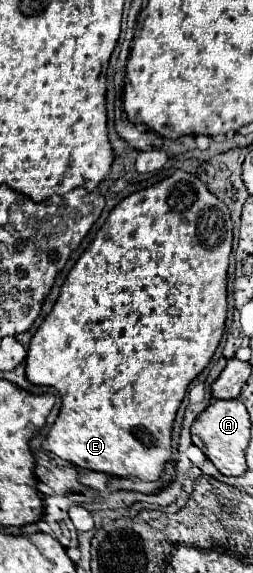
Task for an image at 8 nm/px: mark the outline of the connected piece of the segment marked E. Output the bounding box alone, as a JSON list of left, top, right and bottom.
[25,171,233,481]

